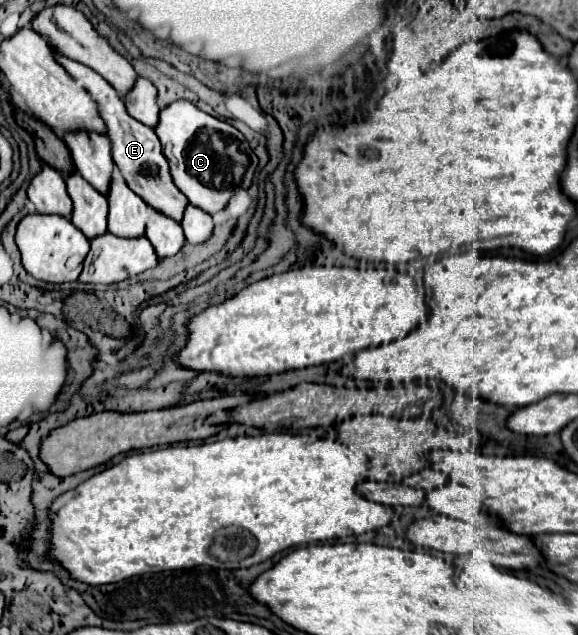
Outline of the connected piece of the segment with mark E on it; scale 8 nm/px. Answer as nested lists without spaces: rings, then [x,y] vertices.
[[[60,57],[60,65],[64,65],[64,69],[68,69],[68,73],[72,77],[82,81],[82,85],[98,101],[100,115],[108,125],[108,139],[112,143],[112,157],[114,157],[114,163],[120,169],[126,185],[138,197],[142,197],[146,205],[150,205],[152,209],[156,209],[156,211],[164,213],[166,217],[172,217],[174,221],[180,223],[184,209],[190,203],[184,197],[184,193],[180,193],[180,189],[176,189],[176,183],[172,181],[168,159],[164,159],[162,145],[160,145],[160,139],[156,137],[154,129],[148,125],[140,125],[140,121],[136,121],[134,117],[128,117],[128,111],[124,109],[124,101],[118,97],[114,87],[104,77],[100,77],[94,69],[88,69],[86,65],[80,65],[78,61],[72,61],[72,59],[66,61],[66,57]]]

